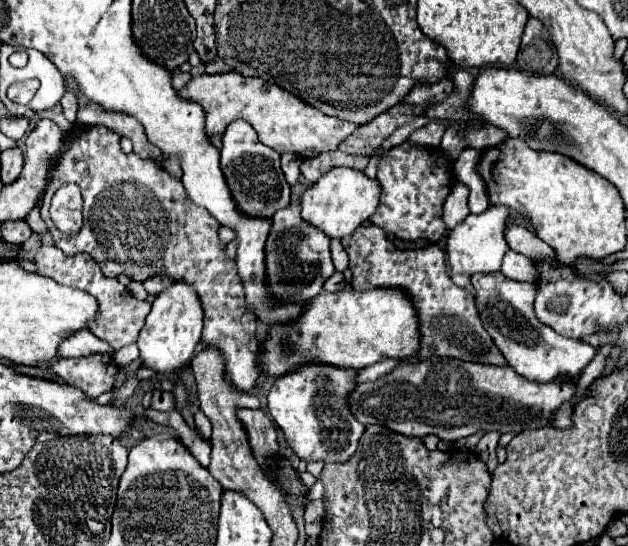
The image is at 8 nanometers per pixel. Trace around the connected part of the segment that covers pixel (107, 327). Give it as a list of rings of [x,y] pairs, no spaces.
[[[41,247],[39,253],[35,255],[35,263],[37,263],[37,273],[39,275],[53,277],[61,285],[73,285],[77,289],[83,289],[99,301],[99,321],[89,327],[99,339],[107,341],[115,351],[129,345],[129,343],[135,343],[141,327],[145,325],[145,317],[151,309],[149,301],[135,299],[129,293],[129,289],[125,285],[121,285],[117,279],[107,279],[101,273],[101,267],[95,263],[95,259],[91,259],[85,253],[69,257],[57,247]]]

